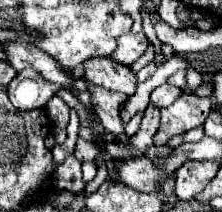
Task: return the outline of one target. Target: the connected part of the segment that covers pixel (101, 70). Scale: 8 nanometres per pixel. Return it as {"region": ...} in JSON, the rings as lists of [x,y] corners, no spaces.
{"region":[[[90,57],[84,61],[84,79],[108,91],[120,91],[128,97],[136,91],[136,77],[130,67],[120,65],[110,57]]]}

